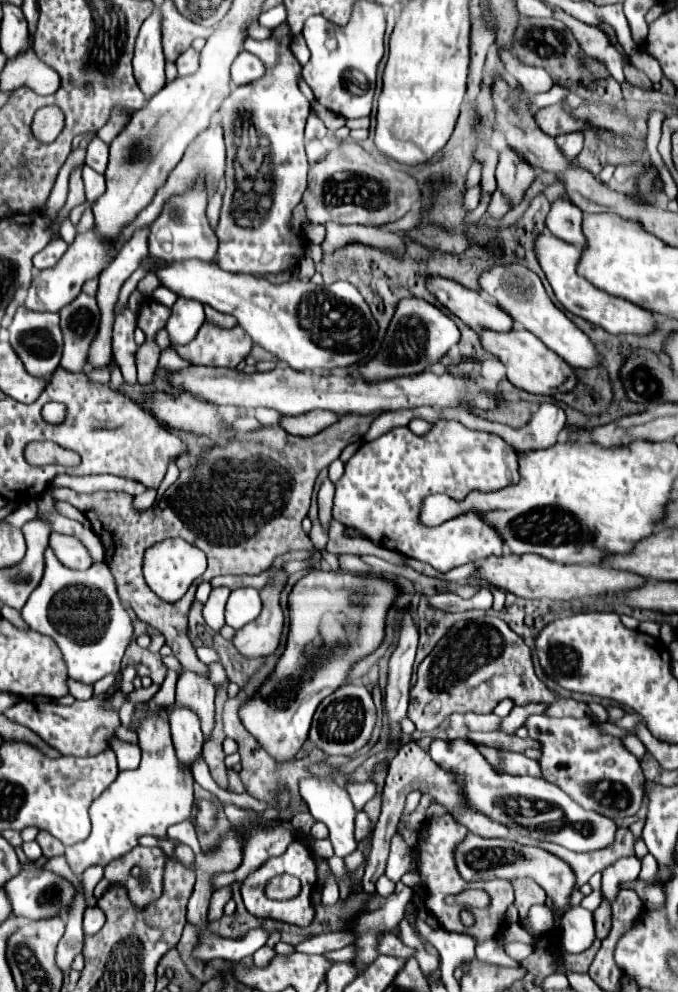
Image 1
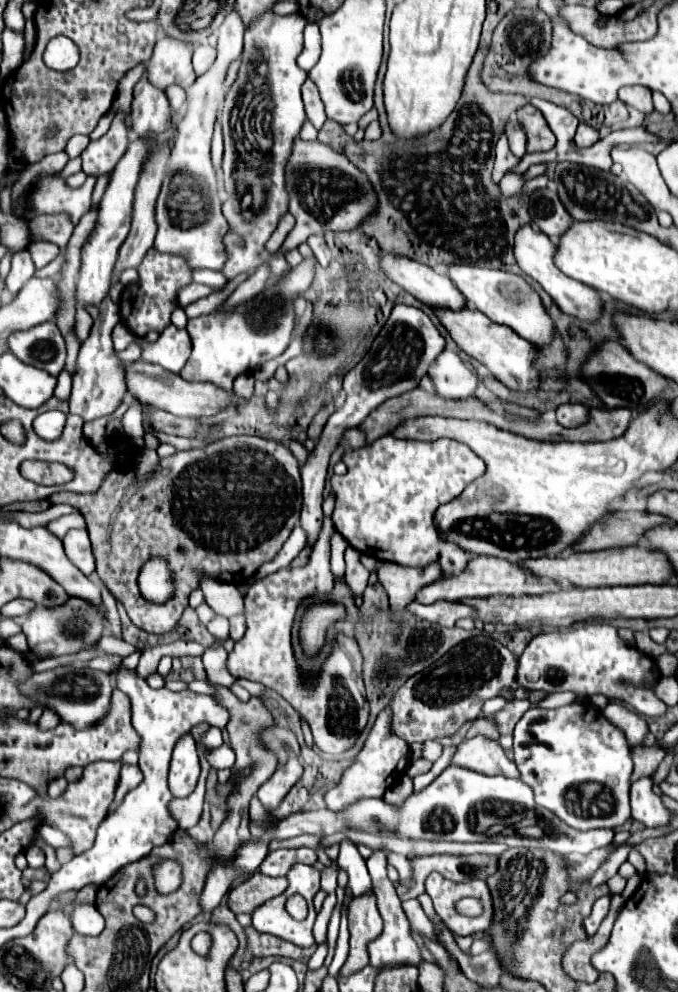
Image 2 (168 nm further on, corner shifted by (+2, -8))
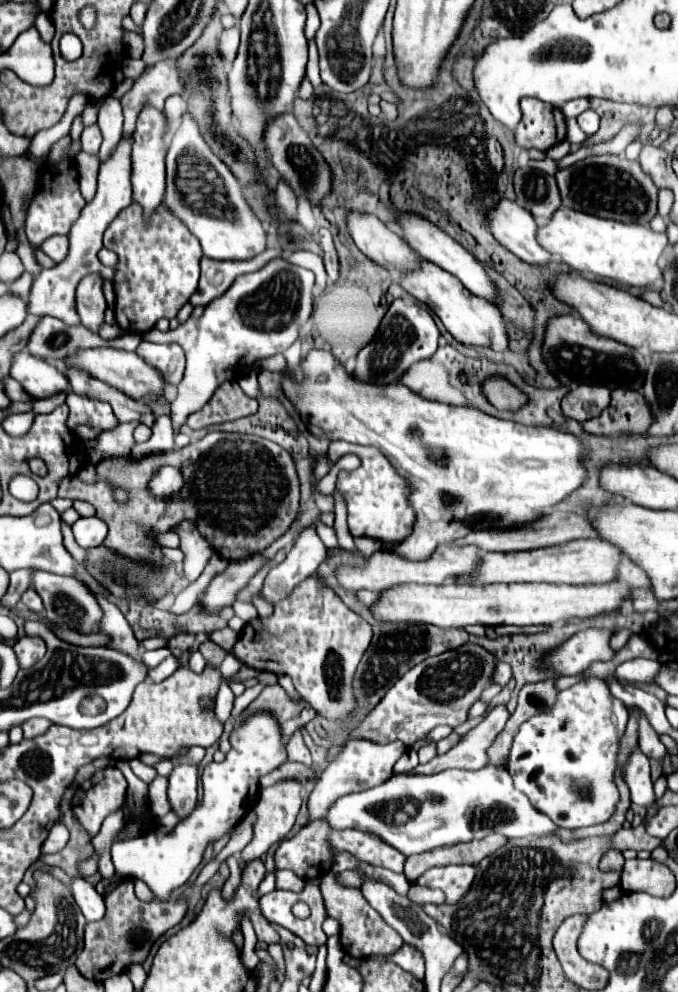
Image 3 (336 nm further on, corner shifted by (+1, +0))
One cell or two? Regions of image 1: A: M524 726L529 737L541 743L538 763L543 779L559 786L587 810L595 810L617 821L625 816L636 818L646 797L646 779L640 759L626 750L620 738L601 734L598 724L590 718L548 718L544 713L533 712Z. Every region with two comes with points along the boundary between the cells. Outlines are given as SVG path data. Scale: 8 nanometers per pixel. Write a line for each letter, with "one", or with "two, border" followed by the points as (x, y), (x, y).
A: one

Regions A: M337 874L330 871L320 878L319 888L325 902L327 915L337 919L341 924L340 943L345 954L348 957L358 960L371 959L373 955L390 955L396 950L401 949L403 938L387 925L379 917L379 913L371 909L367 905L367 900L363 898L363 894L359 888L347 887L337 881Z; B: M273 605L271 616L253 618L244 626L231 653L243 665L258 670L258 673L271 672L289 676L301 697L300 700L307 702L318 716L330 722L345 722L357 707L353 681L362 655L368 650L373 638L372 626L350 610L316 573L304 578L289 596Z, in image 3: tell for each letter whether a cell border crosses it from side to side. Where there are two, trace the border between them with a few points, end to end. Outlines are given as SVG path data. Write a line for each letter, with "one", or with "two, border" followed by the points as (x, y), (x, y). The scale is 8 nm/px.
A: one
B: one

